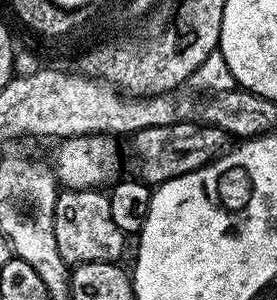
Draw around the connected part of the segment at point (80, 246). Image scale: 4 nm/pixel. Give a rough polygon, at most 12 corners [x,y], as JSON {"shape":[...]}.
{"shape":[[100,189],[59,194],[58,251],[69,266],[121,260],[126,235]]}

